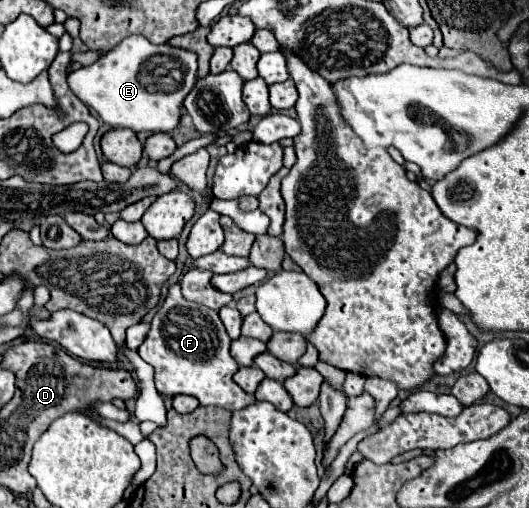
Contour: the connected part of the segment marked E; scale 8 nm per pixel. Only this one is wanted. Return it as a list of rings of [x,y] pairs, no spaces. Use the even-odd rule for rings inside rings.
[[[135,34],[117,44],[117,48],[109,50],[97,62],[73,70],[69,74],[71,92],[89,108],[93,108],[99,118],[111,128],[129,128],[133,132],[171,132],[177,128],[181,118],[183,98],[189,94],[197,80],[197,54],[181,48],[173,48],[167,44],[151,44],[147,38]]]

